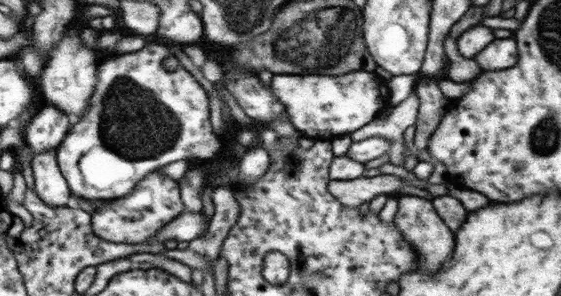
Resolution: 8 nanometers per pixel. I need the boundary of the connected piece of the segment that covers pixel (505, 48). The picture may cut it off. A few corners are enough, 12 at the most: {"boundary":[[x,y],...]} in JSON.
{"boundary":[[515,38],[495,39],[473,58],[482,71],[520,63]]}

